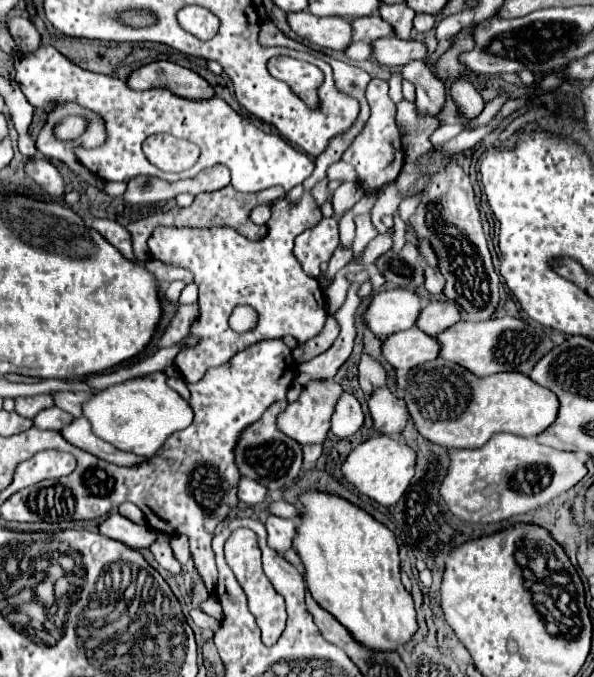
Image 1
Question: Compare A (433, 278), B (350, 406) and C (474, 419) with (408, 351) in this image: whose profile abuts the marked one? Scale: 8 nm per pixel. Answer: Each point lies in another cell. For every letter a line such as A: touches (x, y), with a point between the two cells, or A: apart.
A: apart
B: apart
C: touches (420, 364)

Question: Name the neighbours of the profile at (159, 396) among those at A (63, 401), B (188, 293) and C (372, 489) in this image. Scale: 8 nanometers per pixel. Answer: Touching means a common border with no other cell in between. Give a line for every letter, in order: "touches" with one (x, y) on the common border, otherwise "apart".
A: touches (83, 402)
B: apart
C: apart

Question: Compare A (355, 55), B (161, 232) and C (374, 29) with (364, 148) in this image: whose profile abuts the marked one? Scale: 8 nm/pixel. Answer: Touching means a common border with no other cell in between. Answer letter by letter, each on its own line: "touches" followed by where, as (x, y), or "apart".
A: apart
B: touches (366, 119)
C: apart

